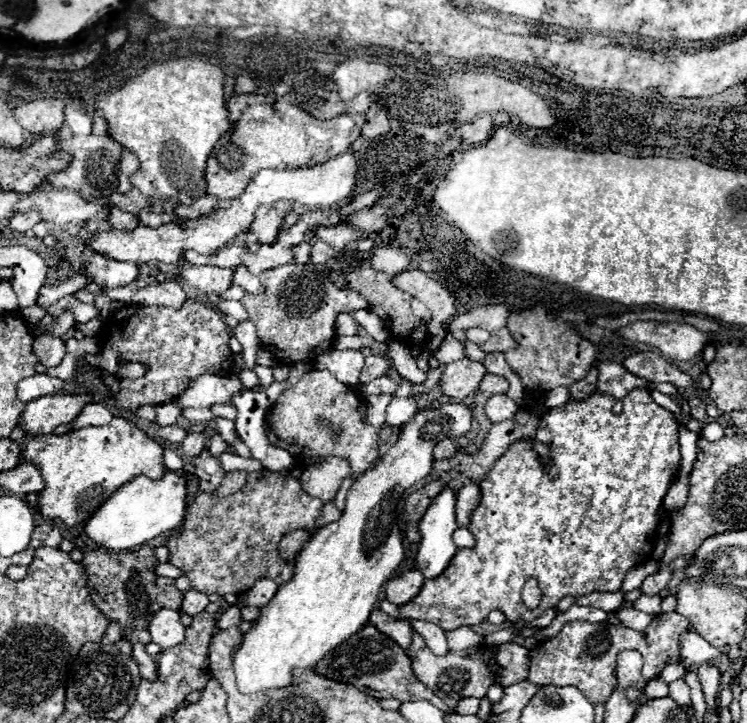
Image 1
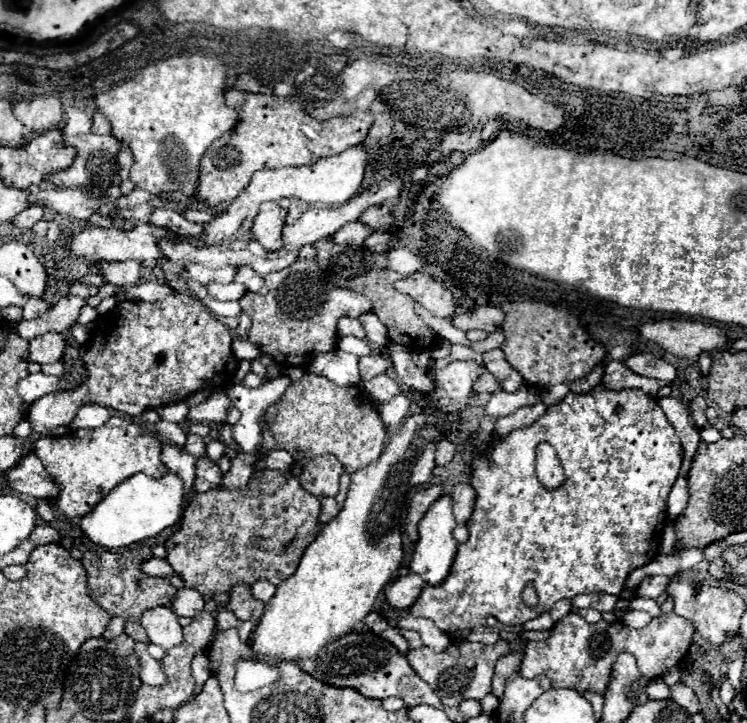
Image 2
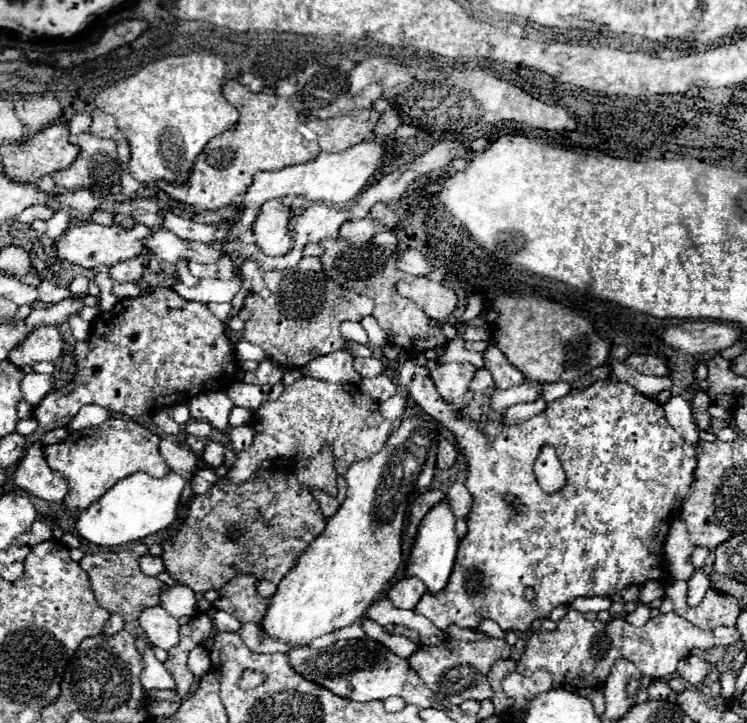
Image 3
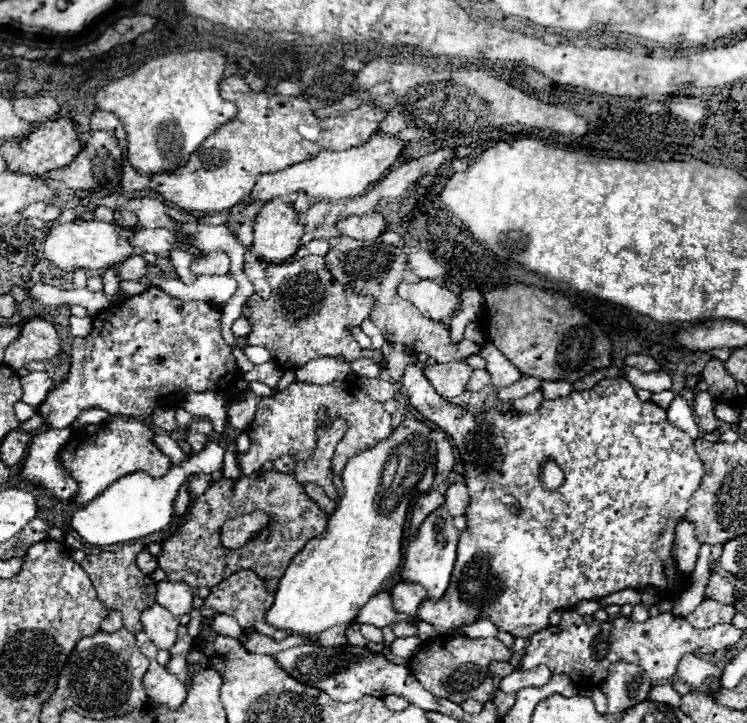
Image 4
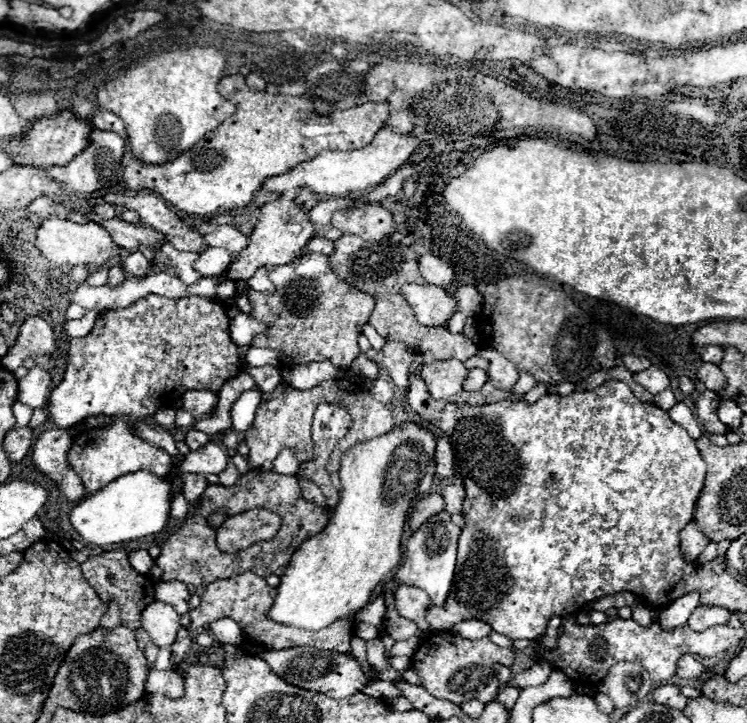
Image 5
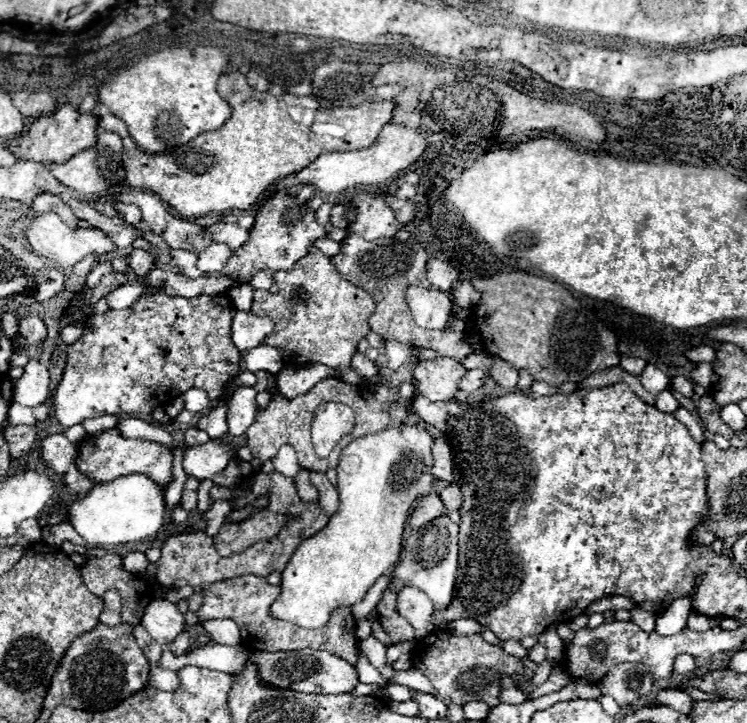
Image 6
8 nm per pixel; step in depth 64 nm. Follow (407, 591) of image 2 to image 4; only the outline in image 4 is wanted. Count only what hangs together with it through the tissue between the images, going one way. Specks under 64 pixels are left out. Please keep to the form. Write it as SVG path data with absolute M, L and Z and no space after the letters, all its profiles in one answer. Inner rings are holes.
M398 582L392 590L390 590L392 602L394 602L394 610L398 612L406 612L410 616L418 618L418 606L420 602L428 596L426 588L422 588L420 584L410 584L410 582Z

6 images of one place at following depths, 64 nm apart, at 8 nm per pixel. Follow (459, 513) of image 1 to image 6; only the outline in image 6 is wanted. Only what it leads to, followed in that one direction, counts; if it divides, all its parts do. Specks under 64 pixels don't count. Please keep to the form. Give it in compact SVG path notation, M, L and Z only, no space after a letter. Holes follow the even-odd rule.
M450 484L448 488L444 488L440 492L440 498L442 498L442 502L444 502L444 506L446 506L448 512L458 510L460 504L462 504L462 490L458 488L458 484Z

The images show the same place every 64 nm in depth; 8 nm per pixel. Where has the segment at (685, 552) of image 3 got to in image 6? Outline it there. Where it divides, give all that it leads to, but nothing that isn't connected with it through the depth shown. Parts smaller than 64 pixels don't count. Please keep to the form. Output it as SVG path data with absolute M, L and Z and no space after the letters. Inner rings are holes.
M698 526L694 536L690 536L690 542L698 542L698 544L712 544L716 540L715 534L707 526Z

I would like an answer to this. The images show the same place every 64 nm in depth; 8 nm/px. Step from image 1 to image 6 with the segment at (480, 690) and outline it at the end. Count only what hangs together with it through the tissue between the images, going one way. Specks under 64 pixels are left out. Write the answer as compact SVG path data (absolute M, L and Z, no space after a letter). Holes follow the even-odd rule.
M444 630L418 640L412 652L412 666L420 670L436 690L436 698L446 704L466 704L472 700L486 702L490 706L500 704L500 680L504 674L522 674L522 664L512 654L506 654L500 646L488 644L482 636L452 636Z

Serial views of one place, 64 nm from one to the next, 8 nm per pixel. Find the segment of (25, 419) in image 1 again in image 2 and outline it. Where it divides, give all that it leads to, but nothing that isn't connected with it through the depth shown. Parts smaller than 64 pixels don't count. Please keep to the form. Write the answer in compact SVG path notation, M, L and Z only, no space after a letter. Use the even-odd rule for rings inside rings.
M174 294L168 300L154 304L118 302L114 310L98 316L98 326L92 330L88 346L80 348L80 358L88 368L88 380L76 390L42 396L42 400L28 406L24 418L32 424L34 432L46 436L46 432L52 432L58 426L68 426L70 420L74 420L78 408L86 404L102 404L134 416L144 408L160 408L164 404L182 402L188 398L188 394L202 386L202 380L210 380L216 386L230 384L238 366L230 344L230 328L212 316L202 302L186 294Z

